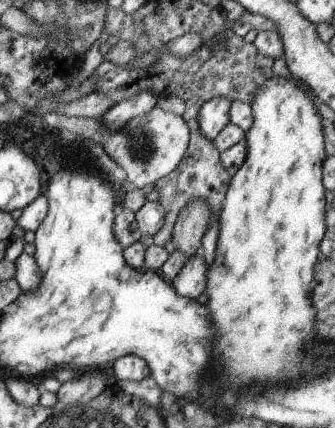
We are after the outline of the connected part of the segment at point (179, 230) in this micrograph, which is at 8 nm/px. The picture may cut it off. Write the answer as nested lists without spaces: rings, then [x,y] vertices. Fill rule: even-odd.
[[[205,200],[187,202],[178,212],[170,235],[174,248],[187,258],[198,253],[209,218],[210,212]]]

